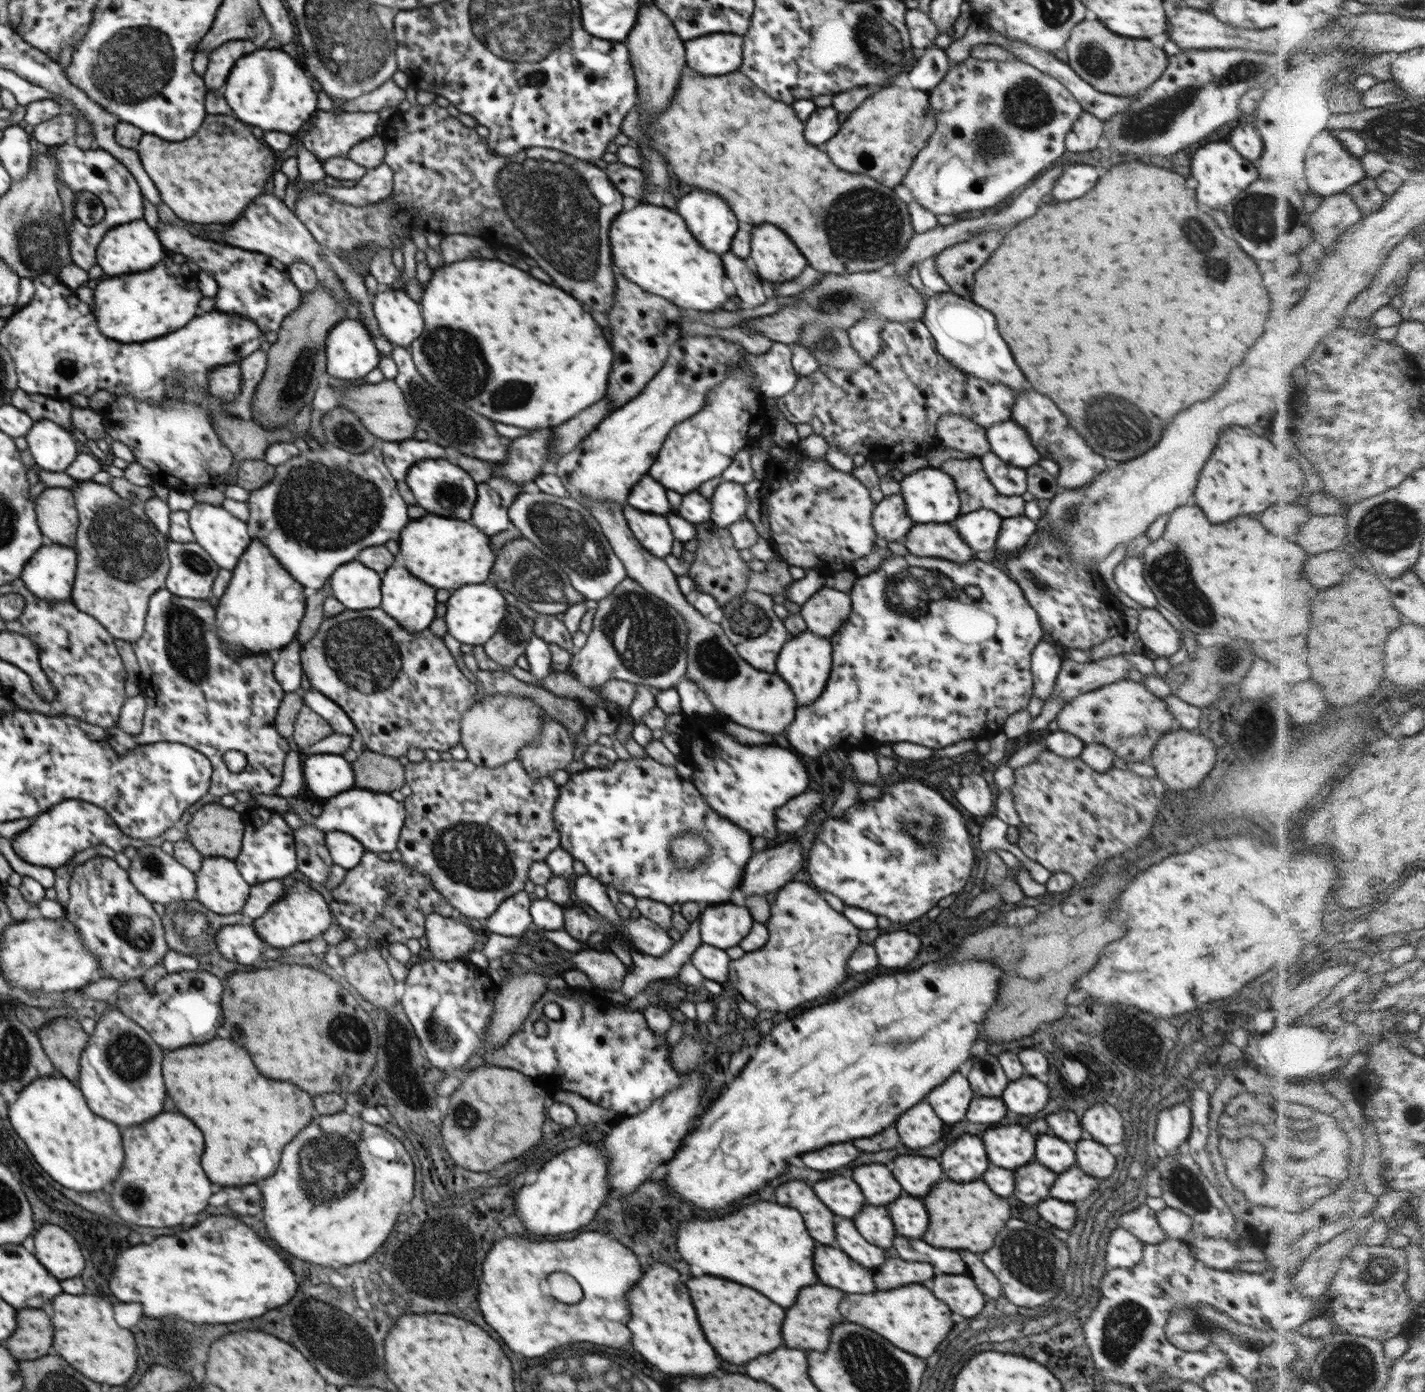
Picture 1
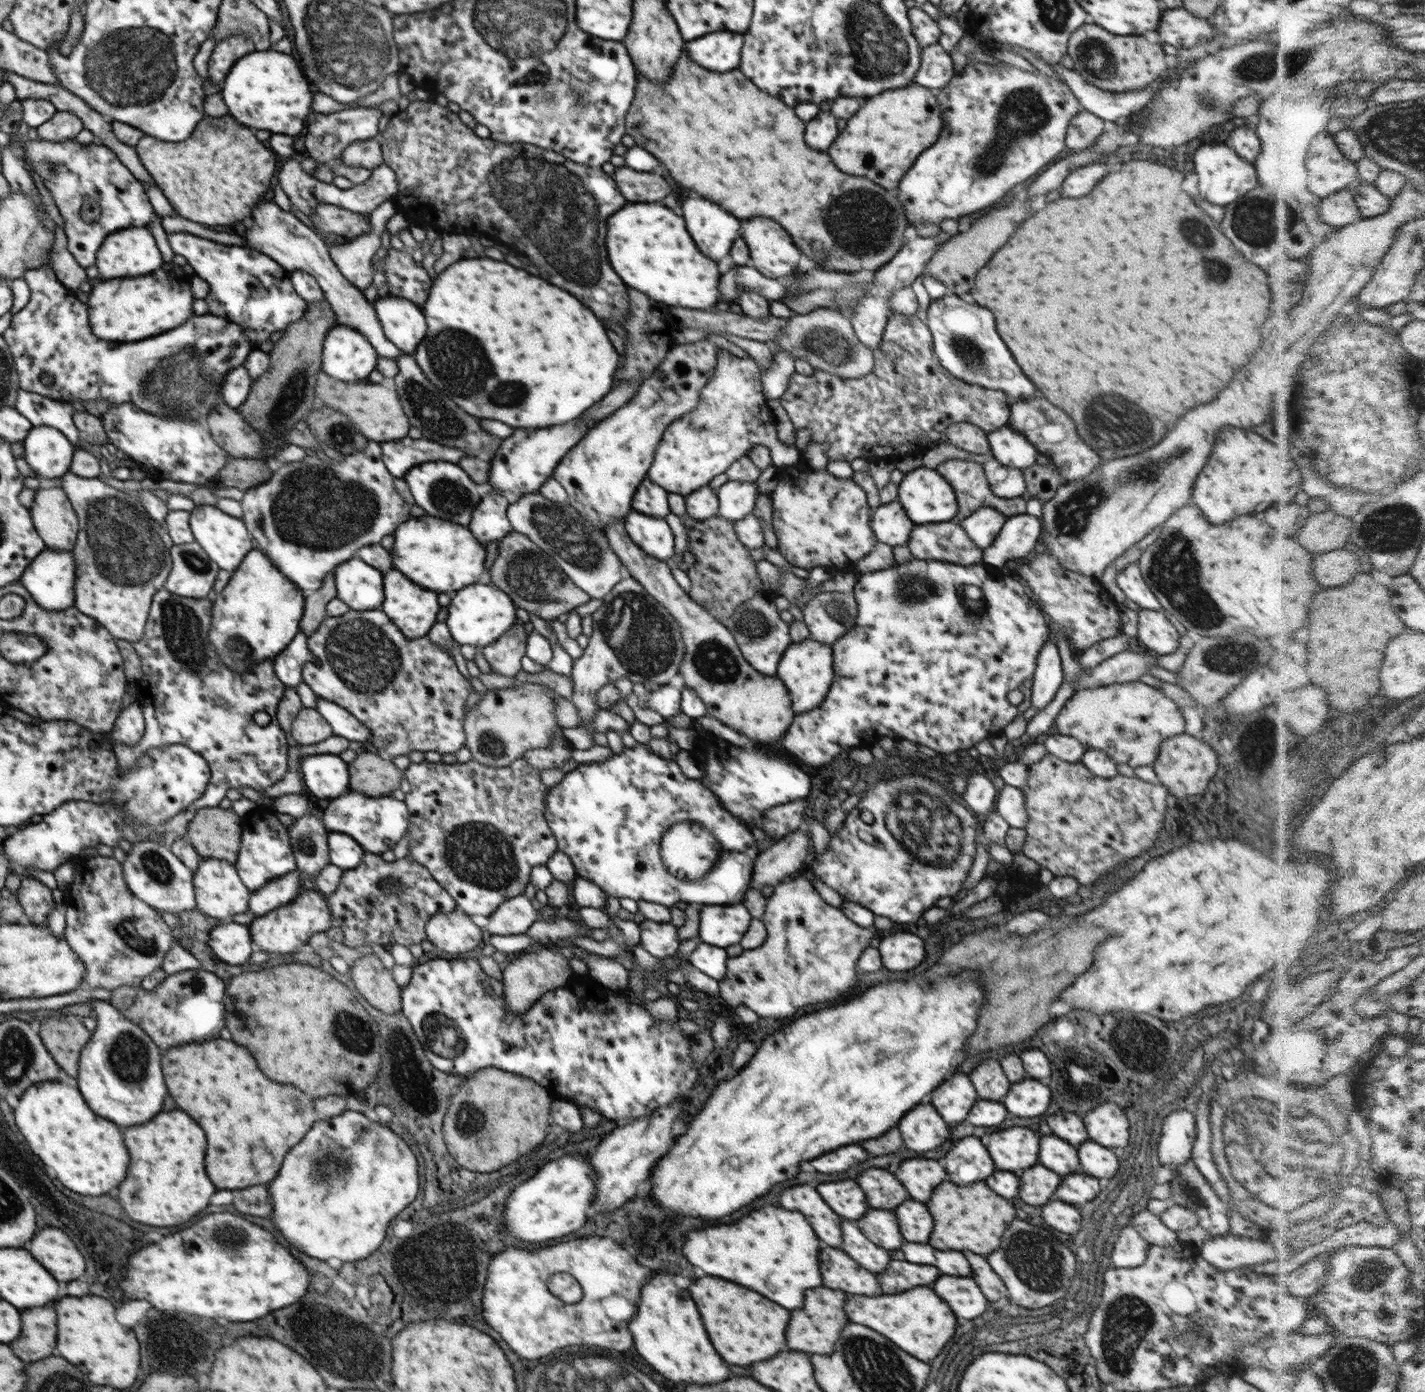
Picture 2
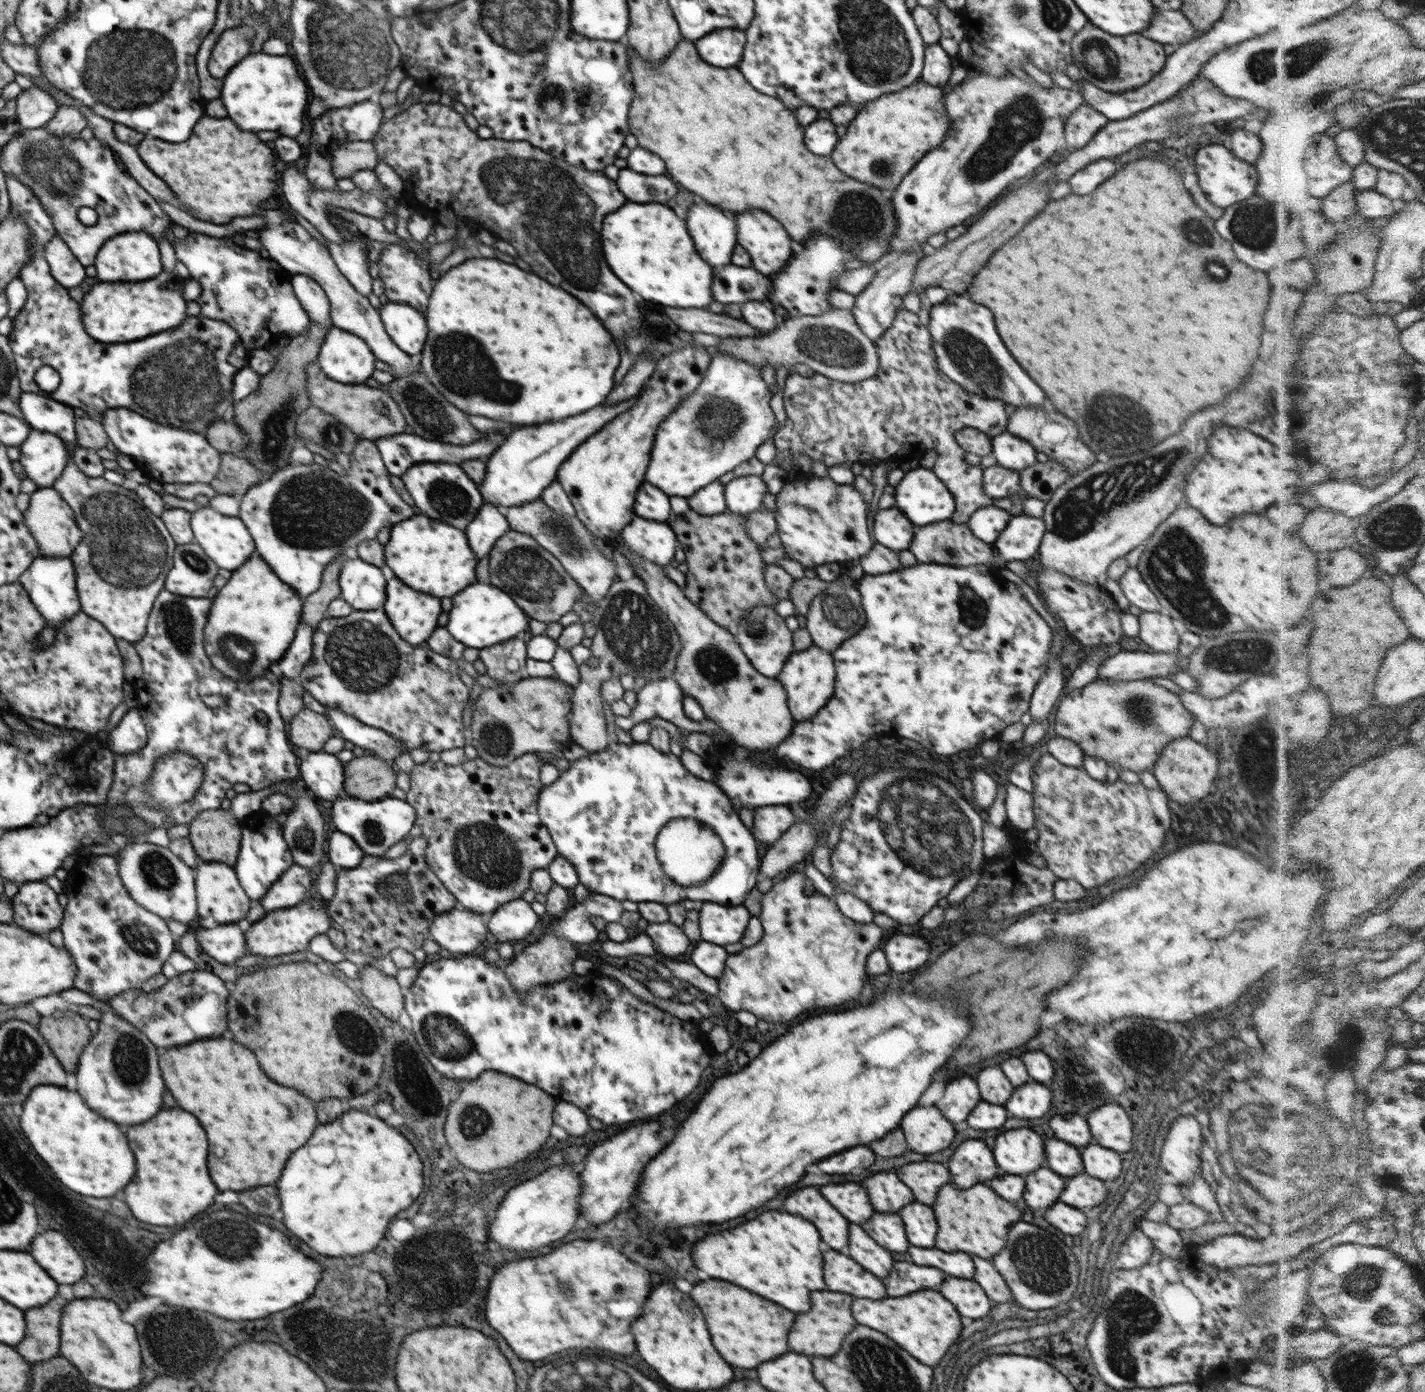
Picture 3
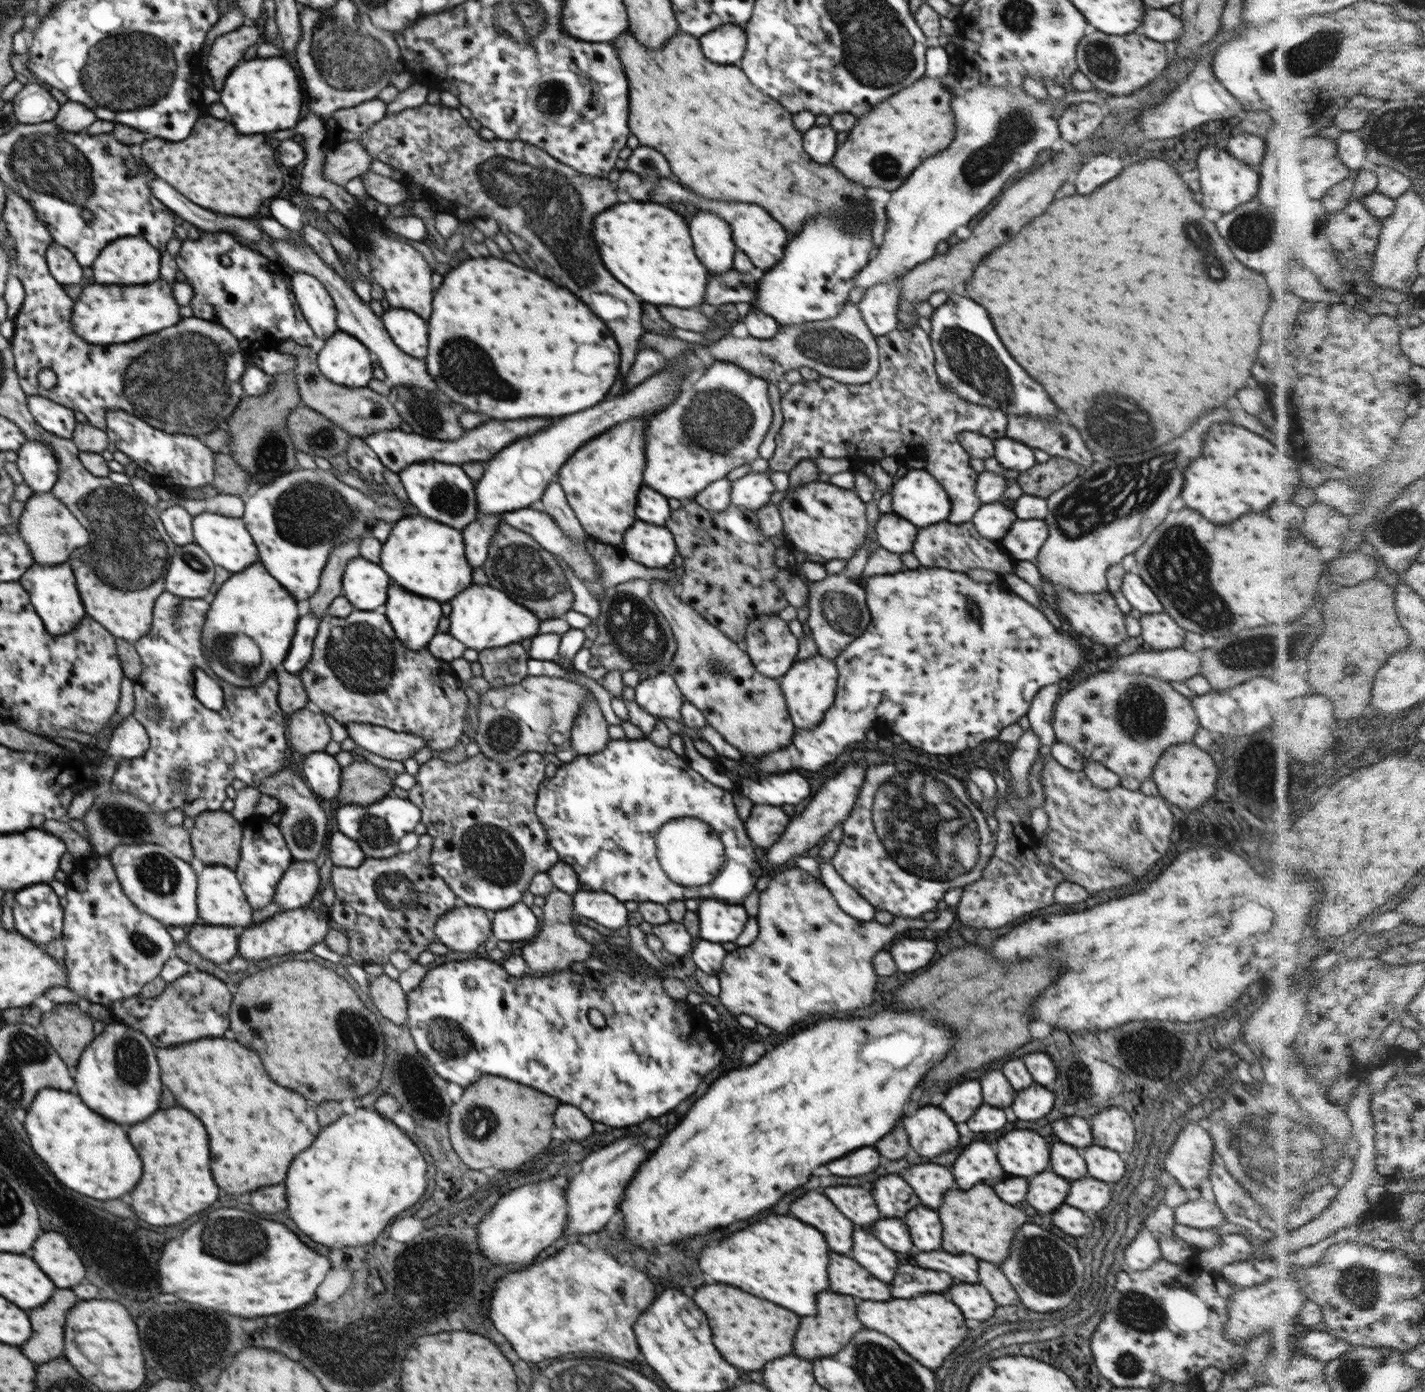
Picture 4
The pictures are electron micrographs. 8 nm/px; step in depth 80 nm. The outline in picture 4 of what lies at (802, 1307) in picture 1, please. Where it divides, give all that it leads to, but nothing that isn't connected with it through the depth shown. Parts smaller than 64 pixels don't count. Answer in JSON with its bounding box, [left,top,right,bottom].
[794,1292,862,1360]

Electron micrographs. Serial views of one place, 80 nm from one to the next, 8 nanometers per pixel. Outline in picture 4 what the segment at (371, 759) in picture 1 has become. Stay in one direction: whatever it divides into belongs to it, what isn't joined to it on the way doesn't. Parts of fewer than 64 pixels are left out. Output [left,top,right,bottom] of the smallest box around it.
[338,761,394,806]

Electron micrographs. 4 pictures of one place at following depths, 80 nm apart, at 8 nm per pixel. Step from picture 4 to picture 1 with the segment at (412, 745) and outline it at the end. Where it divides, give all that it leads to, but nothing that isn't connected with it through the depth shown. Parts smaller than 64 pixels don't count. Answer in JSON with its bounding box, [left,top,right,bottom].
[304,688,357,737]

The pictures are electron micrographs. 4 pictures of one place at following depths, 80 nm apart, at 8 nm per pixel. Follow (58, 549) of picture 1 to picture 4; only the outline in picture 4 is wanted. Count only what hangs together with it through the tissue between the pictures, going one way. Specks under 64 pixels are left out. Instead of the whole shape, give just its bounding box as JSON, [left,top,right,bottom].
[18,564,86,635]

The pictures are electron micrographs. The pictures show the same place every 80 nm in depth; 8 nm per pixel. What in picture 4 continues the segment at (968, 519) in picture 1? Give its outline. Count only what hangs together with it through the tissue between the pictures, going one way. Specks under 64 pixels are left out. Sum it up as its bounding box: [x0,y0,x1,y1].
[972,500,1016,542]

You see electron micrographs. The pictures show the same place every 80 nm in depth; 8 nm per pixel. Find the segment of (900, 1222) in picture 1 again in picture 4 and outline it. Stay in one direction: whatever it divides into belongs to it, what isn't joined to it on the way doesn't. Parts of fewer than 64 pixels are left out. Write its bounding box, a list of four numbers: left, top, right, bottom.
[906,1206,942,1252]

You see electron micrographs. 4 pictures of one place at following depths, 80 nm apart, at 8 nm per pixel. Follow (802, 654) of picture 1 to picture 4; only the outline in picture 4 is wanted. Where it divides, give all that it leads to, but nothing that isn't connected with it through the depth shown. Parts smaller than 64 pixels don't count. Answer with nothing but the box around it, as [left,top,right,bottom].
[779,654,838,729]

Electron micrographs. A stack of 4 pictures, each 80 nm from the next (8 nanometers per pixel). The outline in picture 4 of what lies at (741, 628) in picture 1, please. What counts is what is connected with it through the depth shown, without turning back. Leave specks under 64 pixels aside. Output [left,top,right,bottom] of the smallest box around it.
[741,614,799,680]

